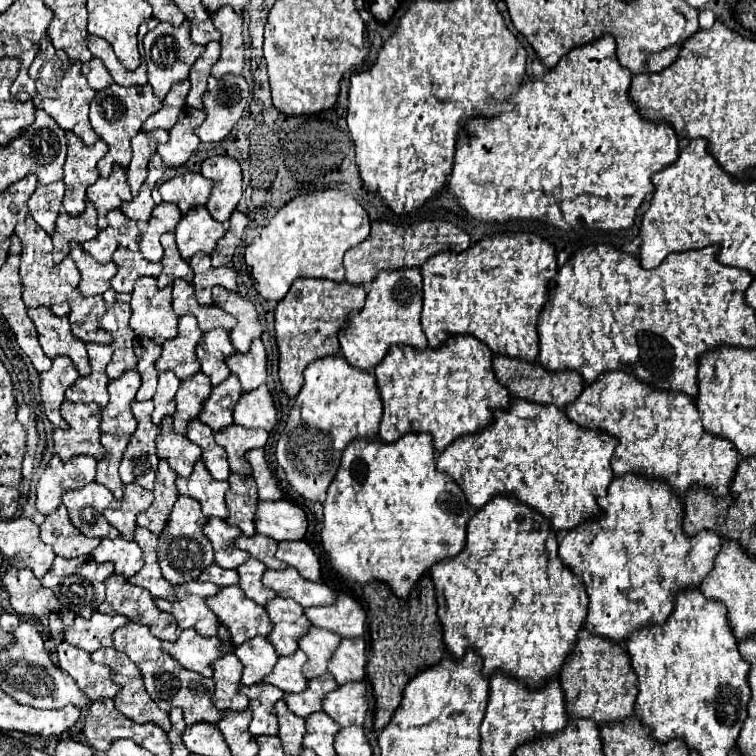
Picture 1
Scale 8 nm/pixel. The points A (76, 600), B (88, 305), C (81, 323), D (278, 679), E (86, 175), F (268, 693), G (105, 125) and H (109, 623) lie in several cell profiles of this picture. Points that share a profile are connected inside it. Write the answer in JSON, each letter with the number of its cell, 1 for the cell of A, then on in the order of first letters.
{"A":1,"B":2,"C":2,"D":3,"E":4,"F":5,"G":6,"H":7}

